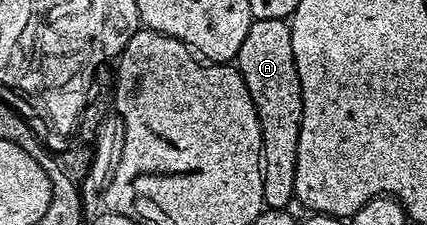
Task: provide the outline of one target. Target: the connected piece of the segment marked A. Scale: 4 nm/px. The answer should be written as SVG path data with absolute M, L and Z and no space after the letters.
M285 19L254 20L239 50L237 69L253 97L263 134L263 202L271 209L290 208L295 199L297 145L303 116L303 94L293 61L290 22Z

